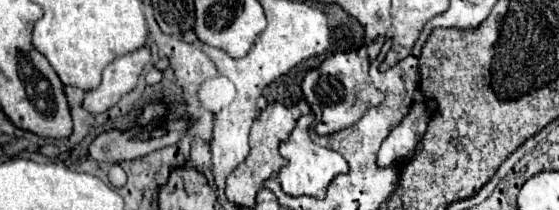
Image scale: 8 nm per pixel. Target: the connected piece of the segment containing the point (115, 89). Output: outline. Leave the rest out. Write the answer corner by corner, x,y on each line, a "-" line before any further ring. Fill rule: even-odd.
140,48
136,52
124,54
106,66
102,74
102,84
96,90
84,94
82,108
92,114
100,114
118,104
118,100
136,88
144,66
150,60
150,48

